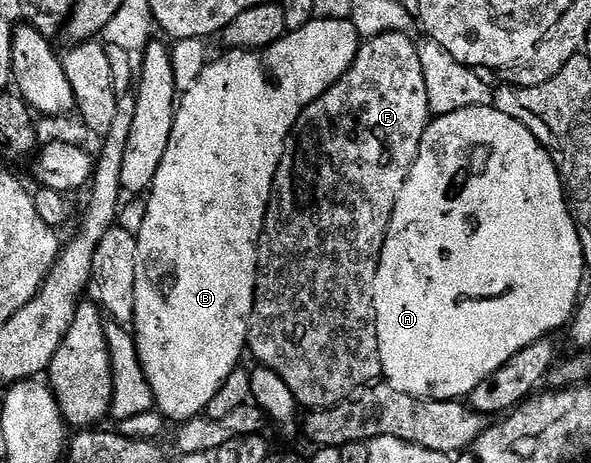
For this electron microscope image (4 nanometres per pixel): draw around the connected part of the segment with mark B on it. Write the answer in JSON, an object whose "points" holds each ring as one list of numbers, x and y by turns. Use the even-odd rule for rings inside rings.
{"points":[[313,18,312,22,307,23,302,29,288,31,279,41,271,43,269,47,254,51,232,49,227,52,229,55,224,55,221,59,214,60,213,58,198,77,194,87,179,96,174,125,170,133,170,145,166,145,166,157,162,157,162,165,158,165,158,173,154,177,150,194,147,196,146,219,136,241,143,282,145,279,146,282,157,283,160,287,168,283,168,303,137,302,134,320,137,355,145,376,148,378,150,389,153,390,155,410,160,412,165,420,176,419,175,422,181,424,188,419,203,416,208,410,210,401,214,401,214,397,230,377,230,373,234,373,241,366,240,358,243,357,244,351,246,355,246,348,250,343,250,324,256,309,256,281,260,270,260,236,264,234,264,218,268,216,268,209,274,198,276,175,280,172,281,163,285,162,290,136,295,132,300,114,314,100,322,97,322,93,330,90,352,67,361,46,362,36,349,20]]}

